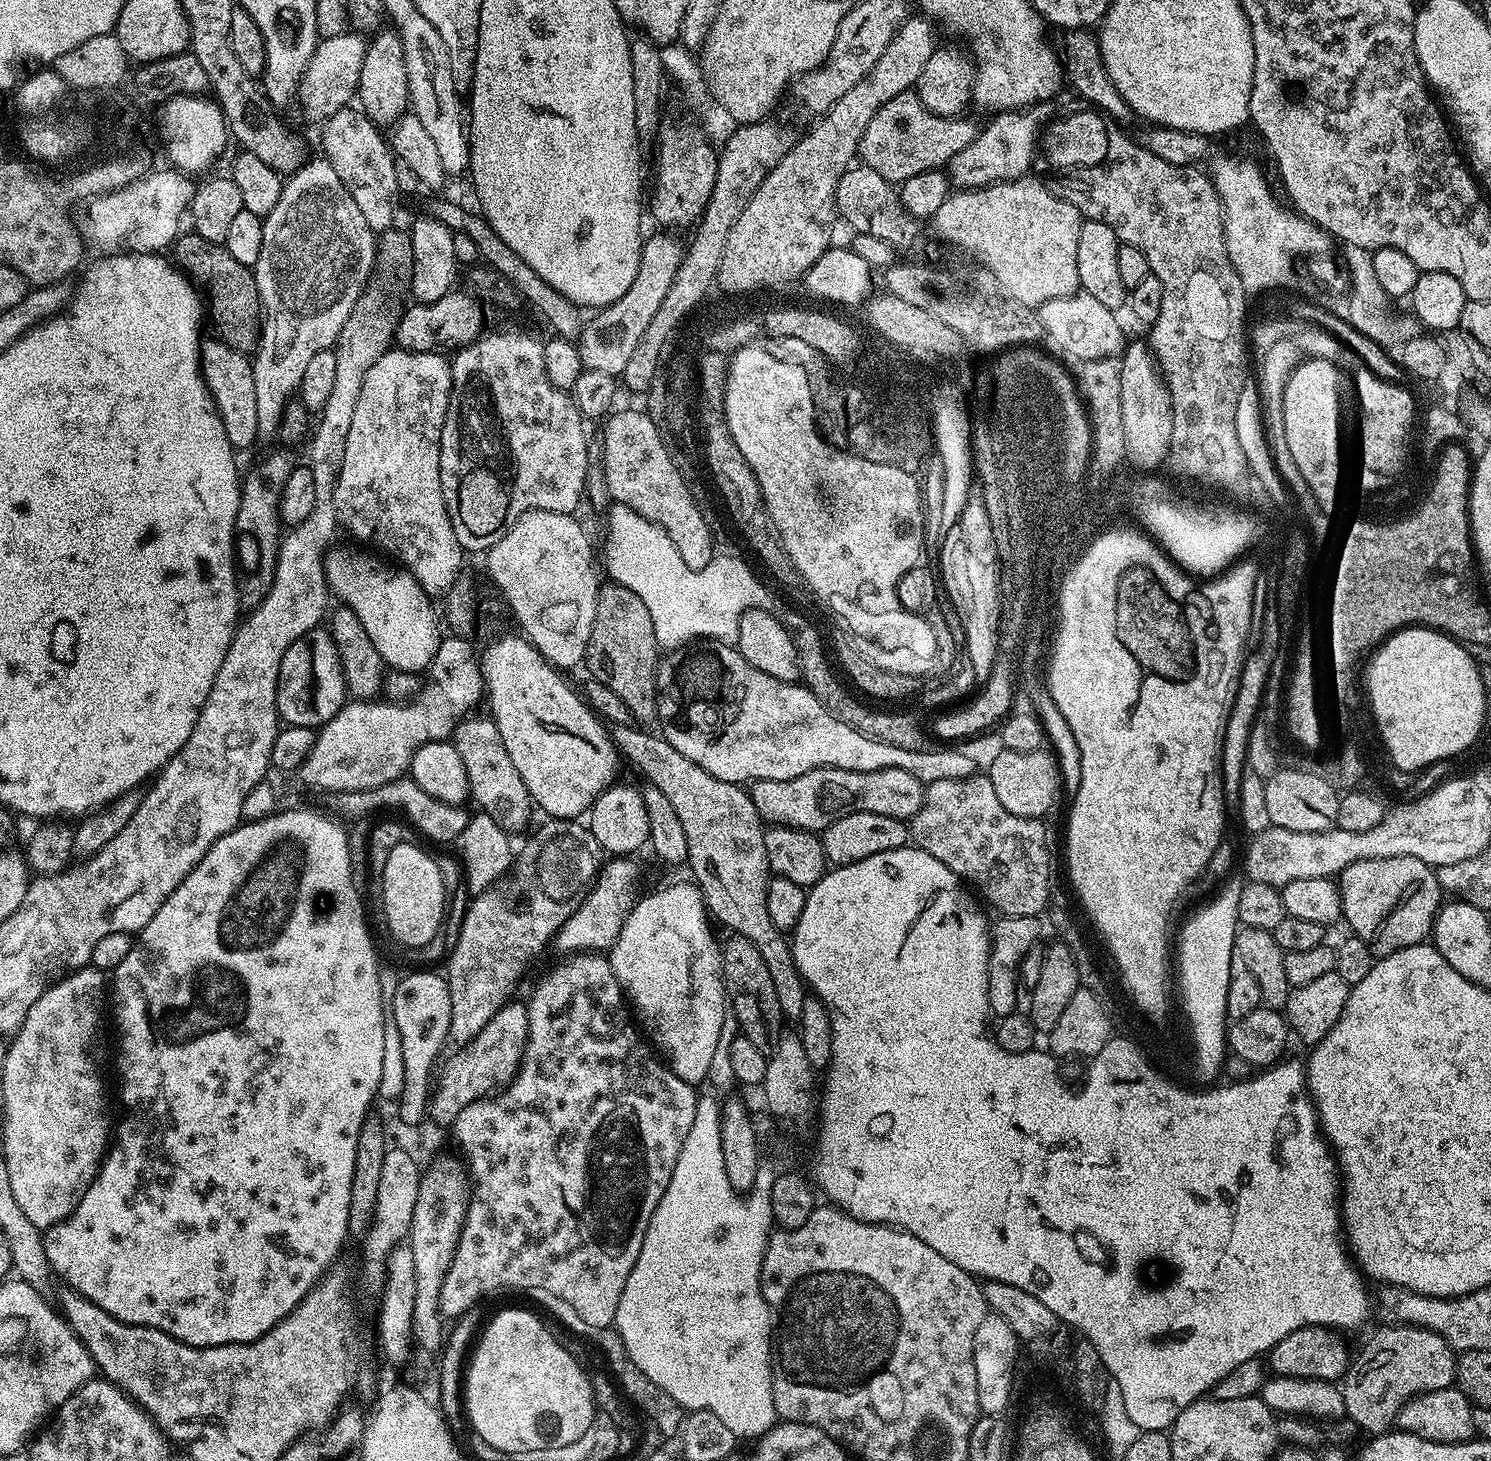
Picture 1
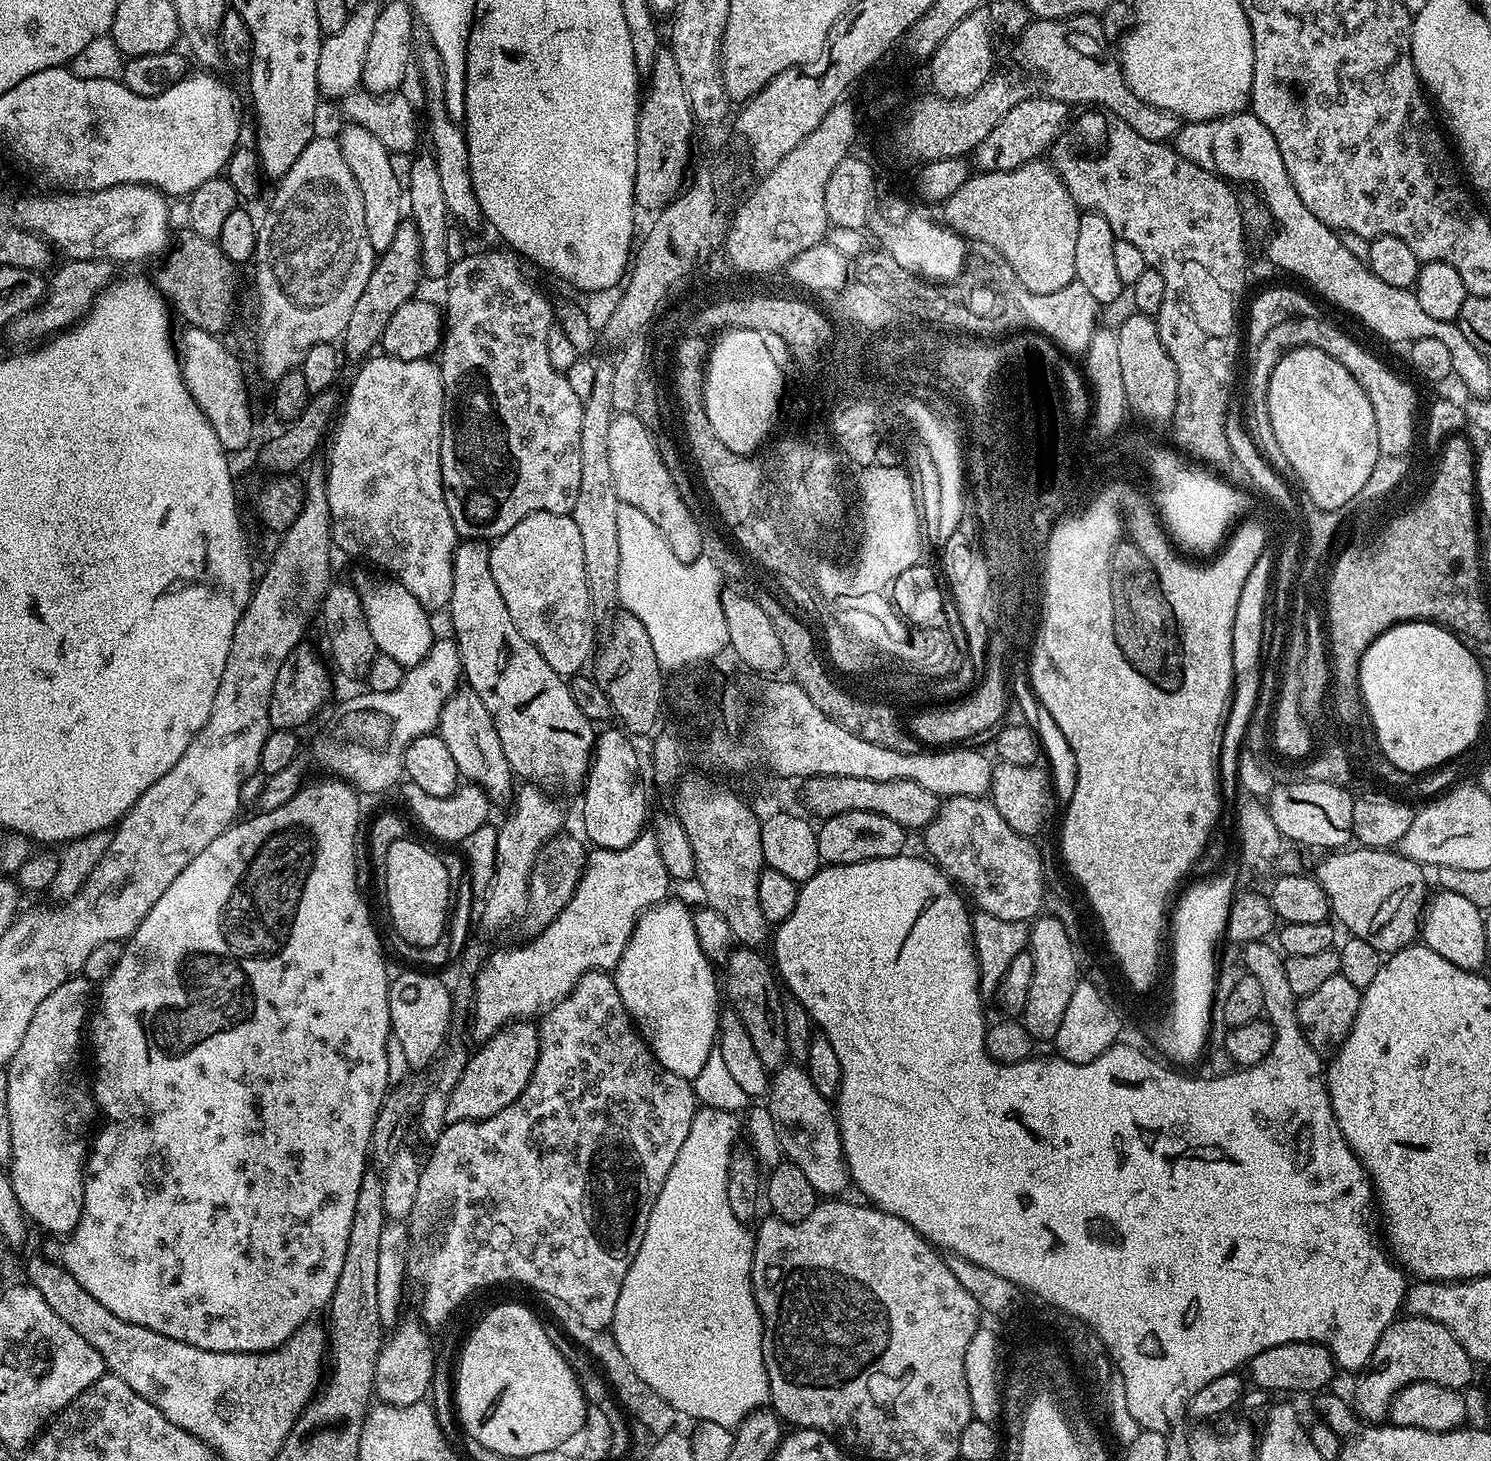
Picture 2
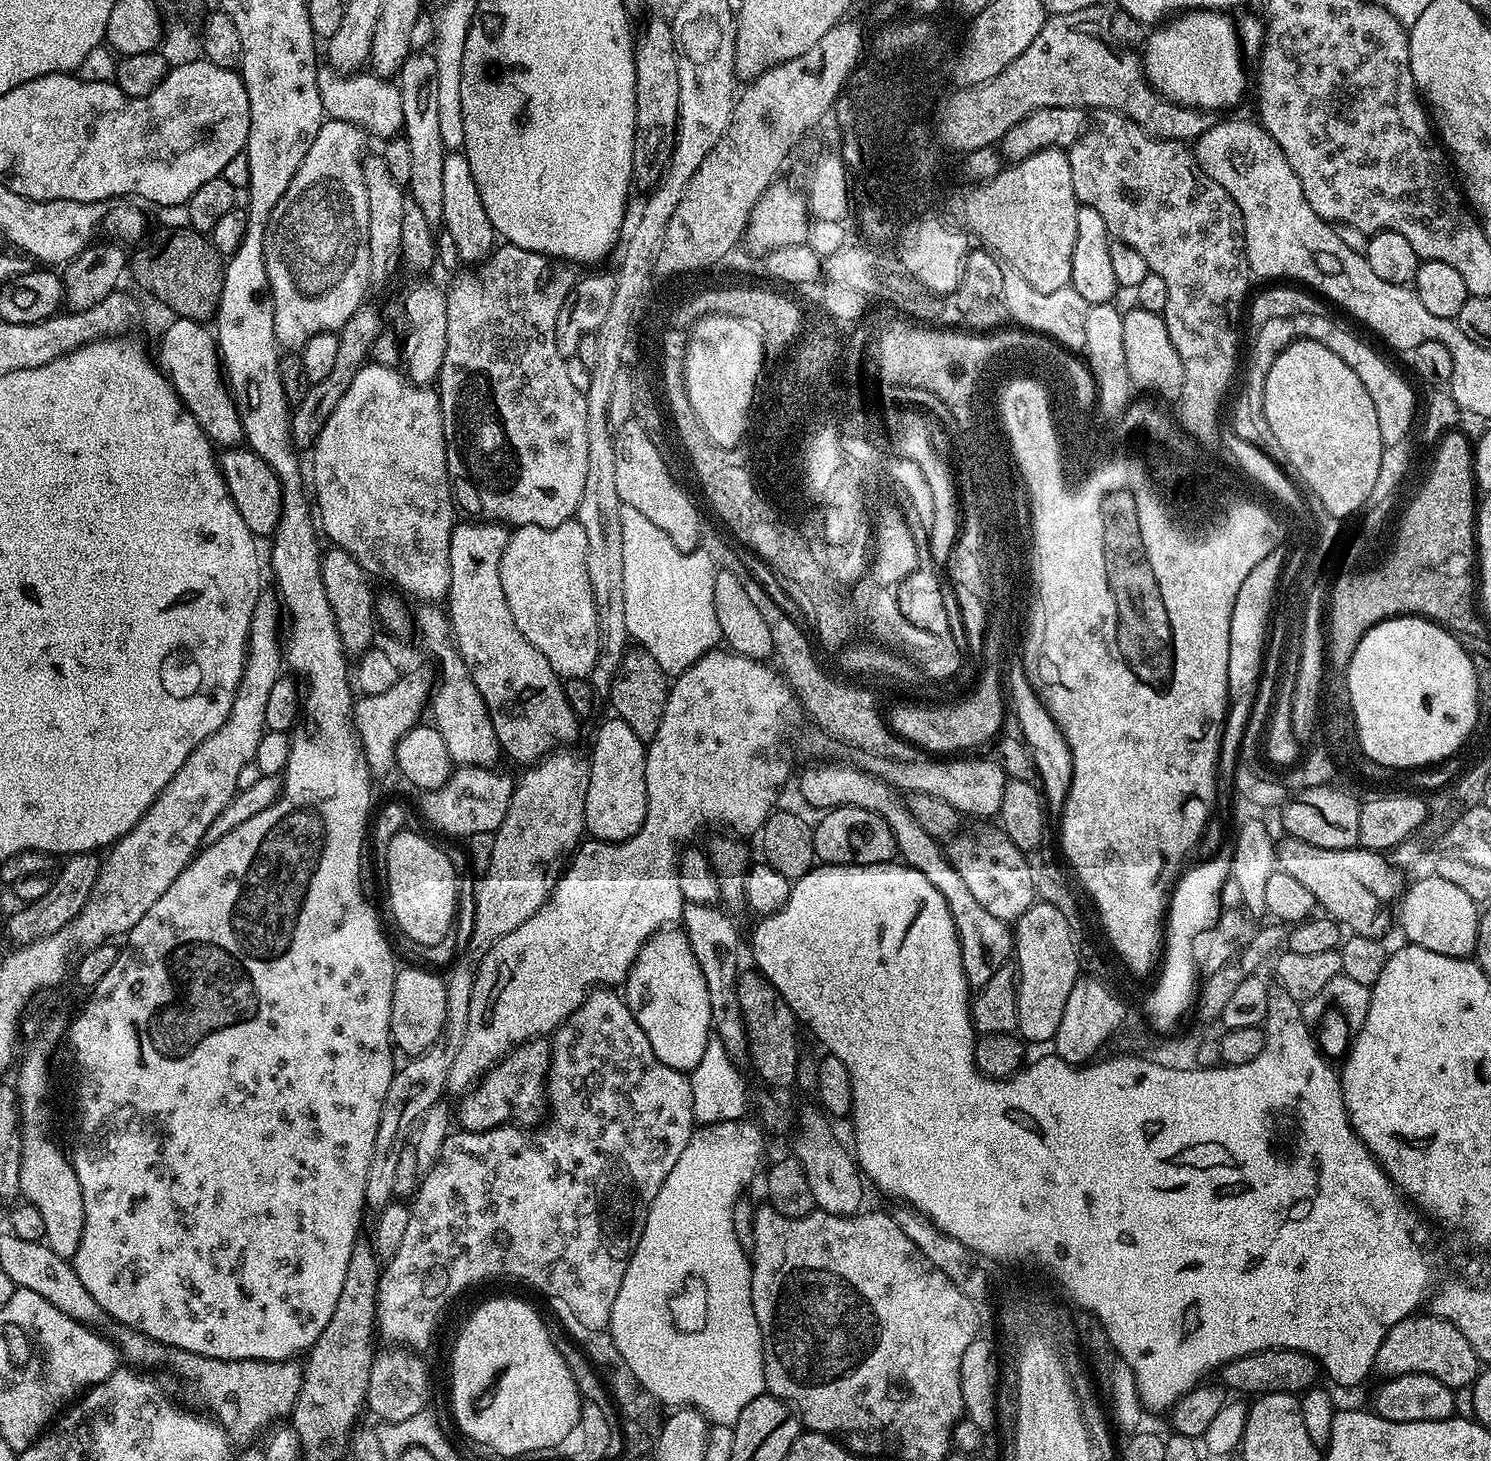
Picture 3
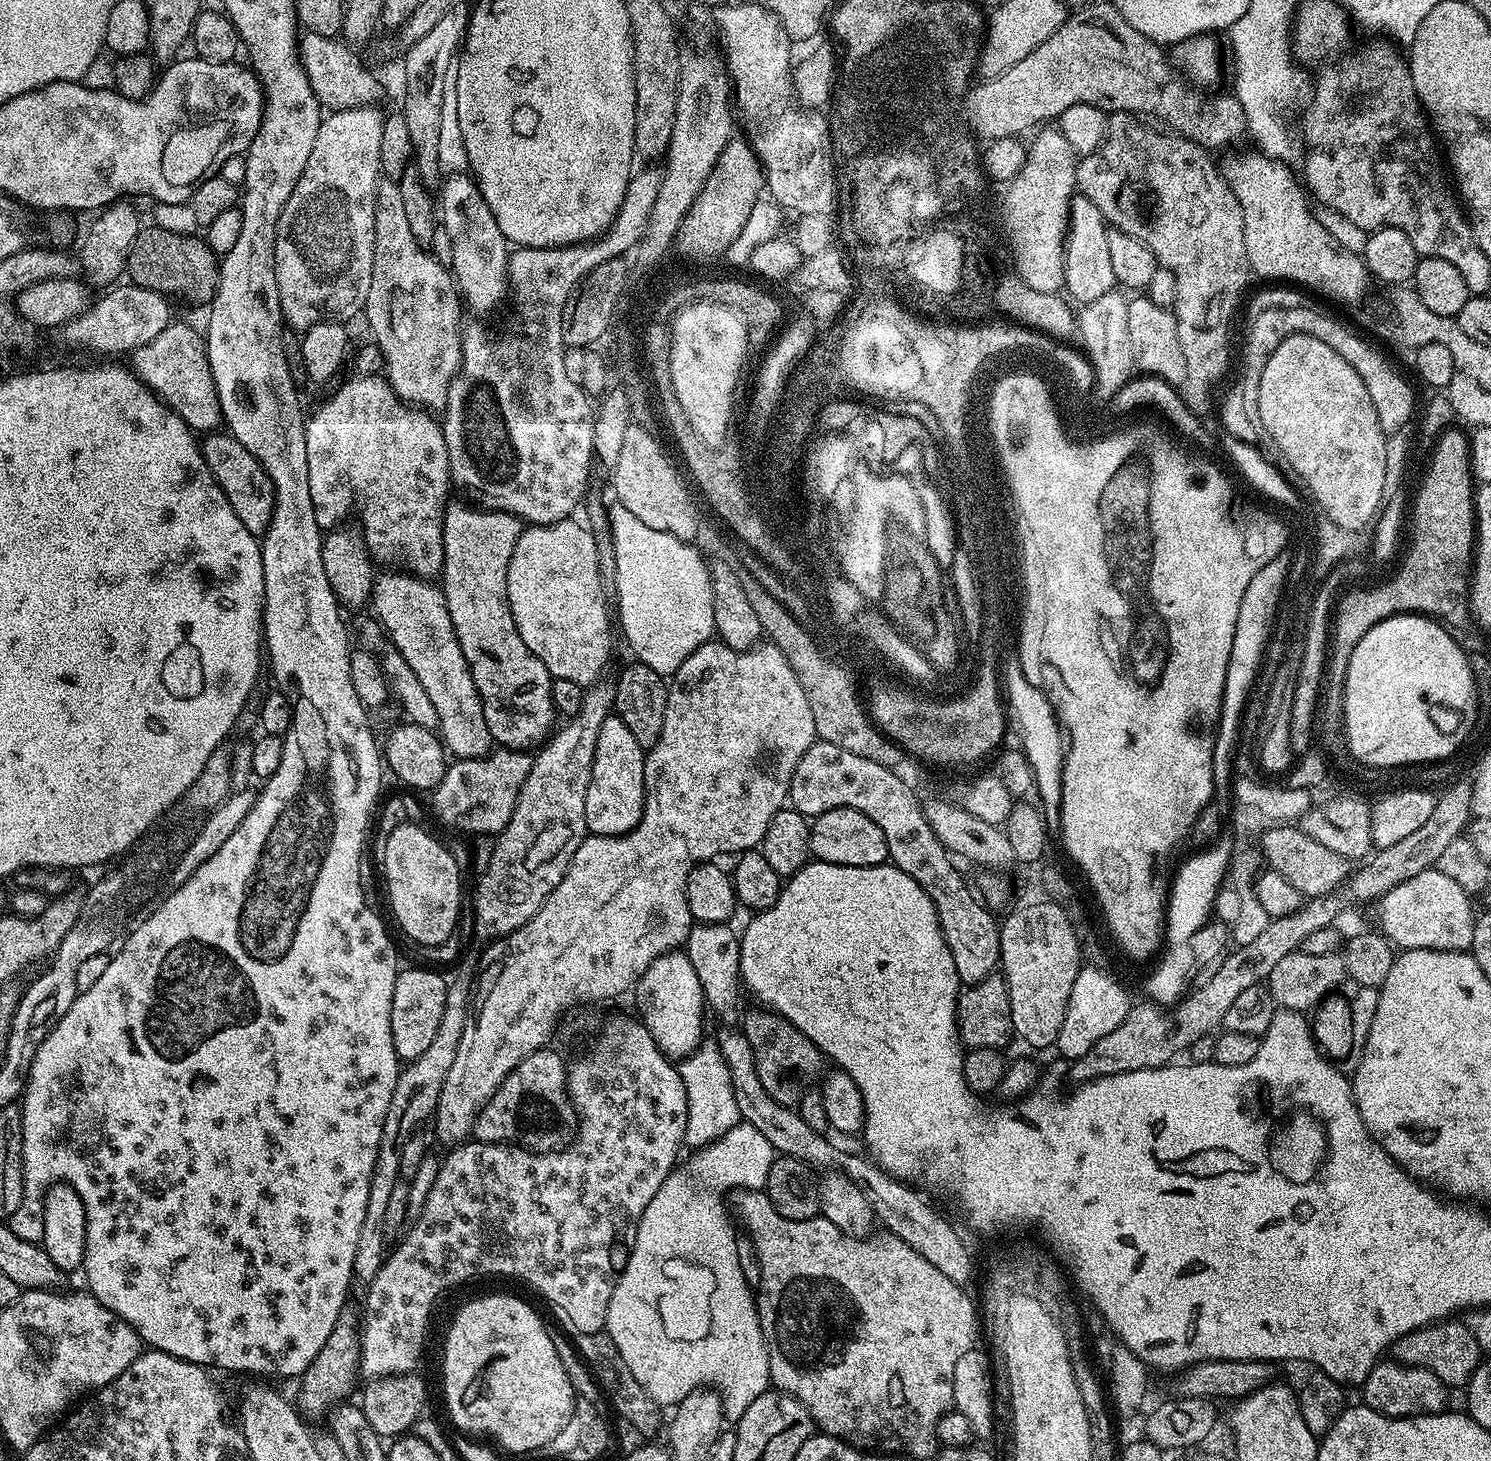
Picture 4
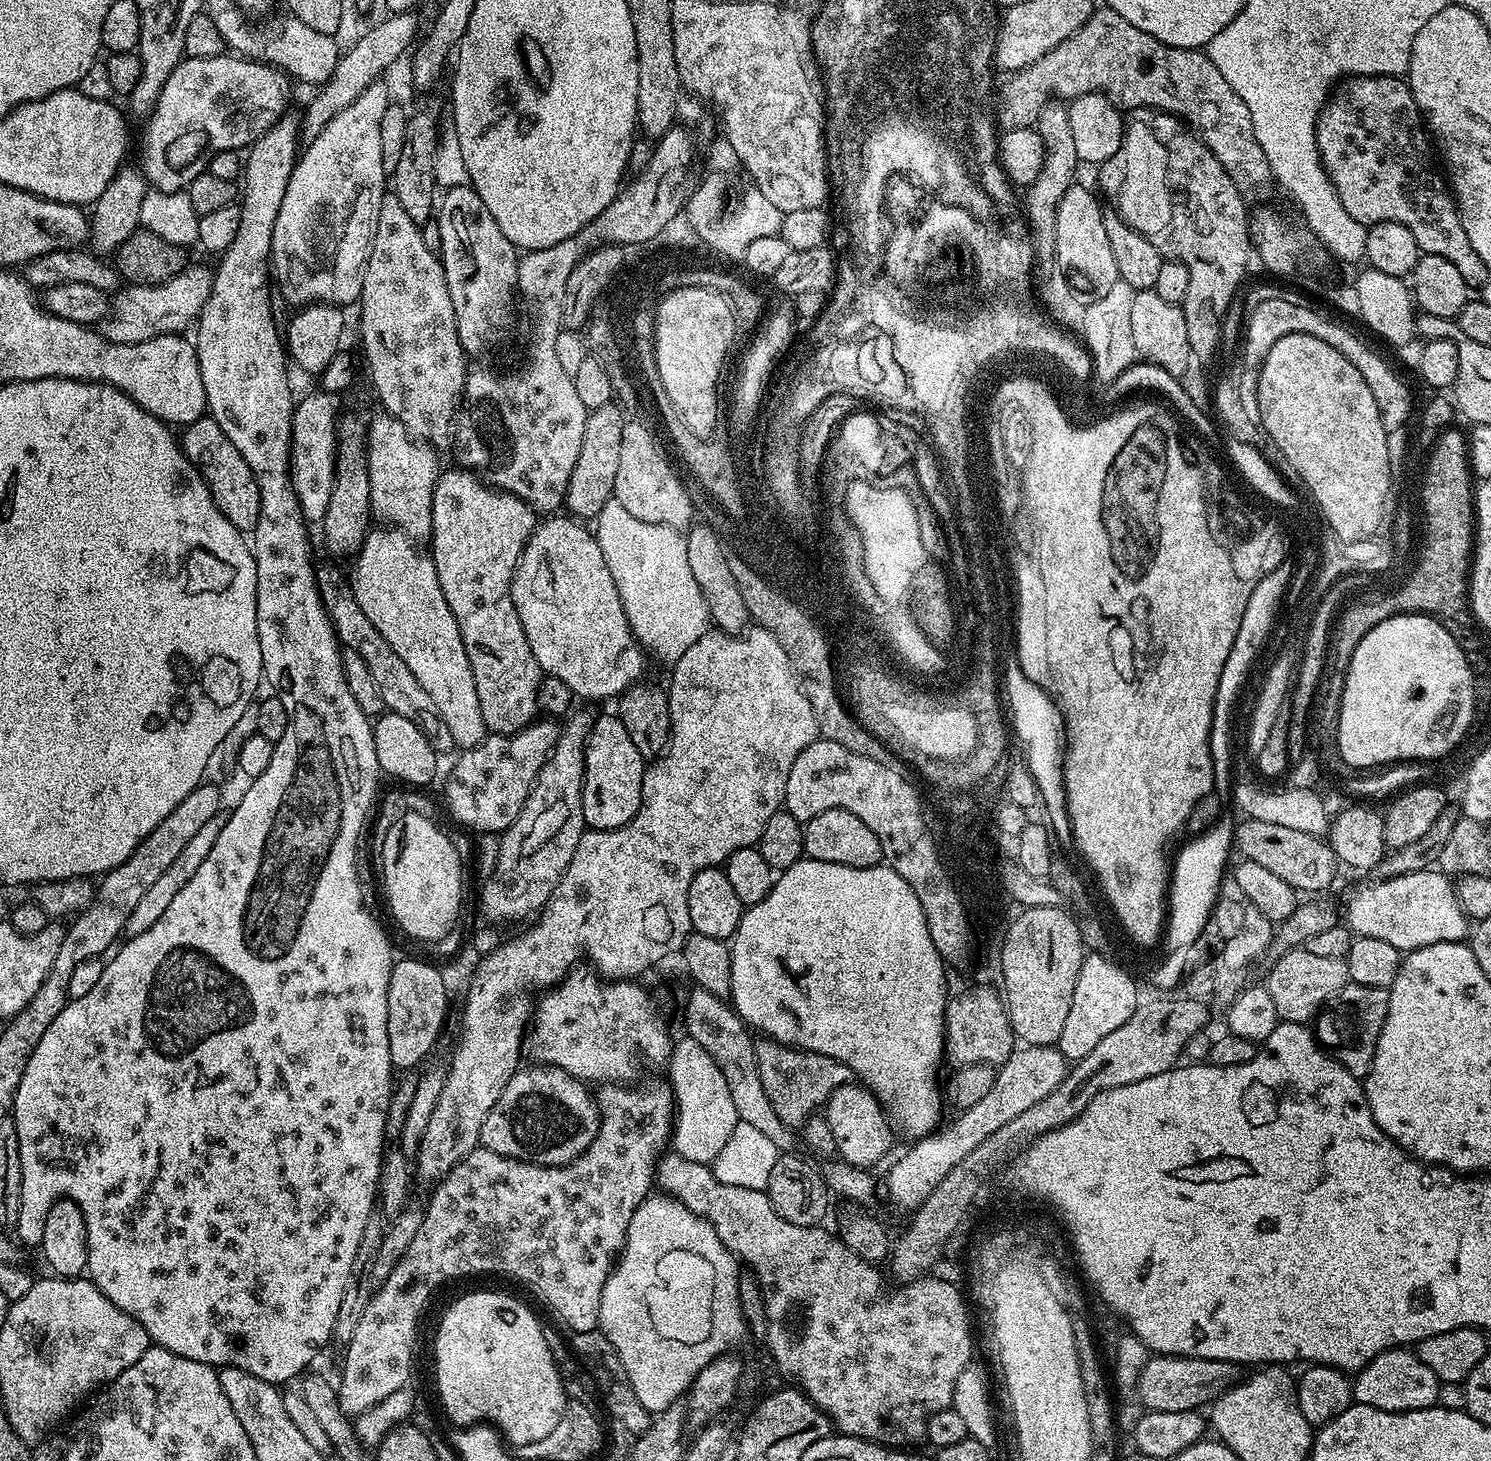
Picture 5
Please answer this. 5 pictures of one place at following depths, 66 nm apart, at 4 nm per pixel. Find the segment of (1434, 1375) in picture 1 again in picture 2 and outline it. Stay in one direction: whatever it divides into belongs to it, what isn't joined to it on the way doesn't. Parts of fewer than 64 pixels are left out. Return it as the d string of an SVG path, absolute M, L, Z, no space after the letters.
M1405 1315L1393 1320L1382 1338L1378 1338L1378 1346L1374 1346L1374 1354L1370 1354L1368 1367L1355 1377L1350 1404L1361 1421L1380 1422L1387 1417L1394 1394L1407 1384L1434 1382L1464 1390L1473 1383L1472 1368L1474 1362L1466 1350L1462 1350L1462 1342L1458 1342L1446 1326L1430 1322L1430 1318Z

